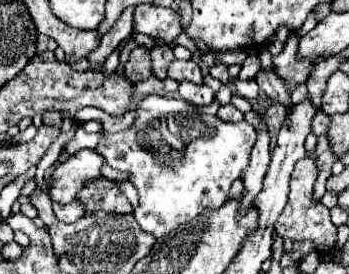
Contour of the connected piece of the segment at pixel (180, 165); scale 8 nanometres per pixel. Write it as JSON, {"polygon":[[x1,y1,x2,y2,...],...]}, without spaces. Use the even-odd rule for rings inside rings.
{"polygon":[[148,95,136,109,134,125,126,131,104,133,96,145,96,153,100,153,108,165,128,175,128,181,138,189,138,207,134,209,134,217,144,233,160,239,202,215,204,209,218,209,224,205,232,183,248,165,250,149,254,143,256,129,246,121,226,123,216,115,202,113,196,105,184,99]]}

